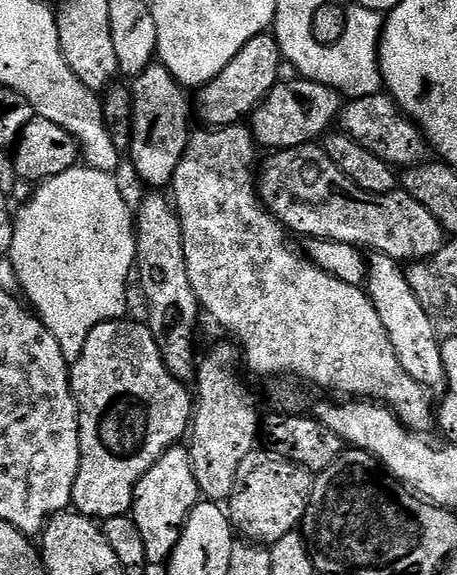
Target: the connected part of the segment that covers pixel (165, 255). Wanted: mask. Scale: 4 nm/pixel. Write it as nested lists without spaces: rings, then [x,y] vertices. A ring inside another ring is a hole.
[[[152,193],[135,214],[136,262],[134,275],[146,303],[147,326],[159,347],[165,370],[177,381],[195,376],[196,358],[192,349],[194,323],[200,315],[200,304],[189,285],[186,275],[184,240],[181,223],[171,202],[163,194]]]

